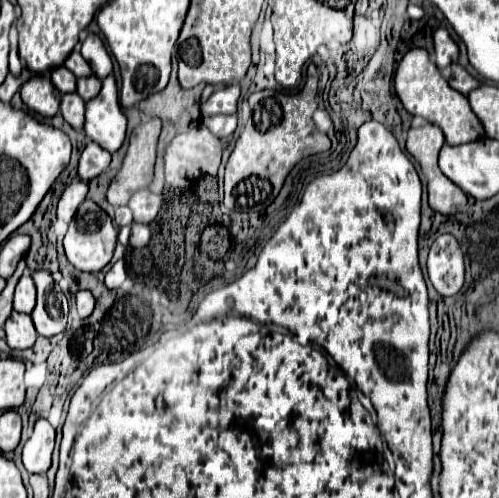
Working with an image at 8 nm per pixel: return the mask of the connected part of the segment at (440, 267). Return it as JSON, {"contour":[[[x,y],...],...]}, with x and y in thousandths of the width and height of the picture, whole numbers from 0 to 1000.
{"contour":[[[882,472],[858,508],[858,560],[886,596],[906,596],[930,568],[930,516],[906,472]]]}

